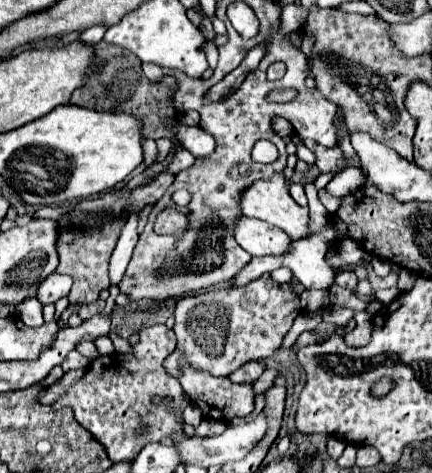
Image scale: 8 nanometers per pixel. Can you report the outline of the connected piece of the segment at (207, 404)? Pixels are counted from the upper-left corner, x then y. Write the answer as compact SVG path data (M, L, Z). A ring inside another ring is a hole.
M181 363L181 369L183 375L179 377L179 383L205 417L231 421L233 417L245 417L253 411L251 385L237 385L227 377L213 377L205 371L195 371L187 363Z

